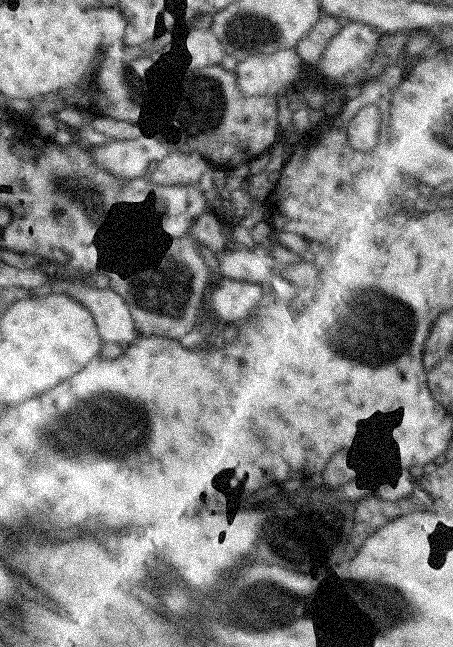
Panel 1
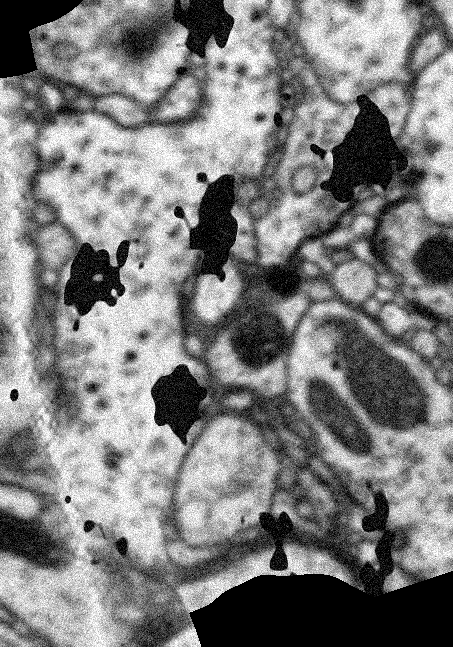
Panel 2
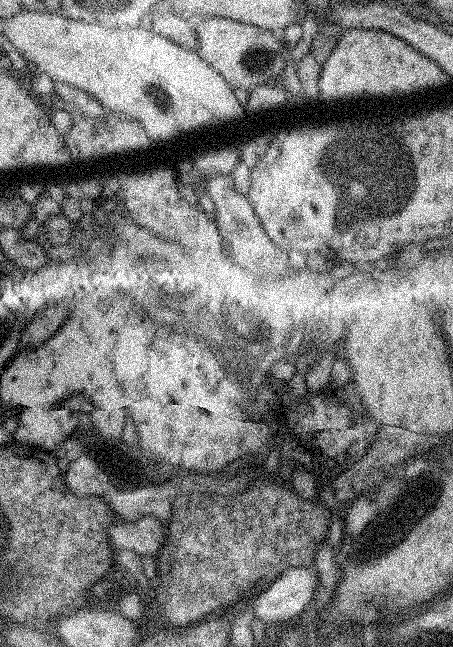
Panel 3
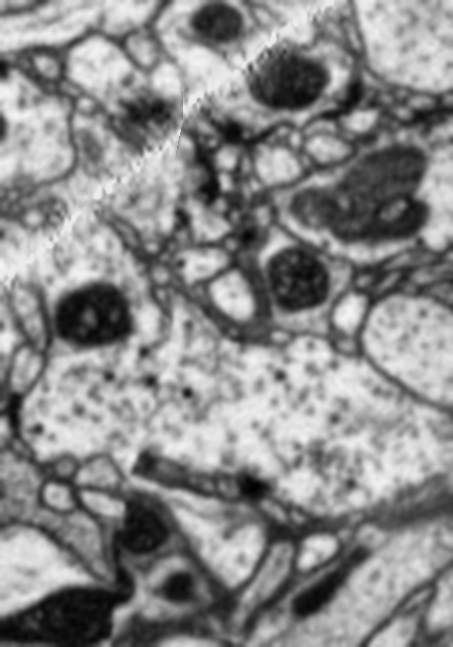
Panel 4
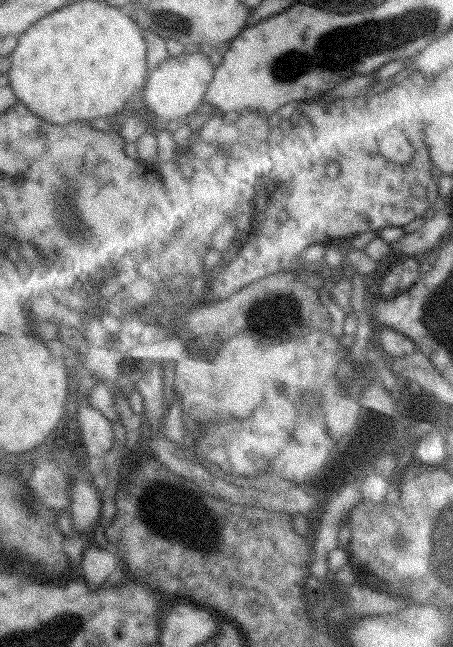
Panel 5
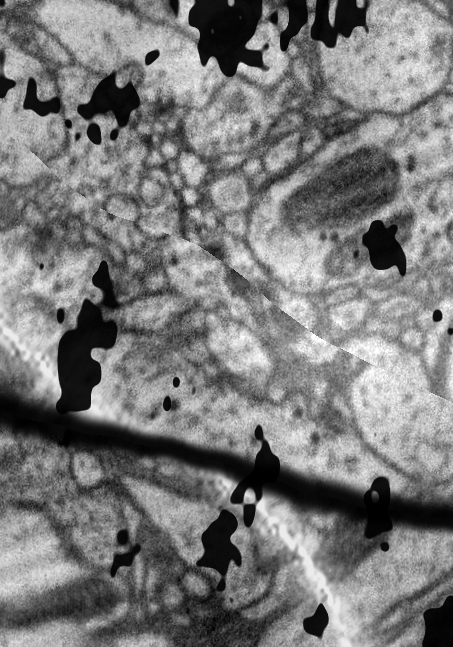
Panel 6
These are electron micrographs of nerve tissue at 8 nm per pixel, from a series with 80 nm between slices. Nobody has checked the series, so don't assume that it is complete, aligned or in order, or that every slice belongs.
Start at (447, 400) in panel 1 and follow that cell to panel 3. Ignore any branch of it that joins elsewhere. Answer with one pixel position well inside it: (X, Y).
(42, 329)

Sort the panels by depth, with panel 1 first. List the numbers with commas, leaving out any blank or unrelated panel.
1, 4, 2, 6, 3, 5

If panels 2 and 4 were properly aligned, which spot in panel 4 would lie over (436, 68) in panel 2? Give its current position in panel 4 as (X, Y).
(72, 68)

